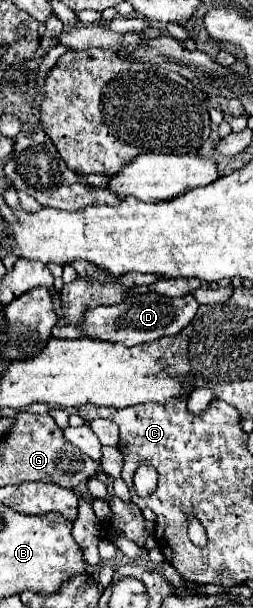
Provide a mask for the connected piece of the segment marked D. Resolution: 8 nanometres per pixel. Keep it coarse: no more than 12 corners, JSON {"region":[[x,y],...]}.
{"region":[[148,291],[90,309],[92,339],[134,347],[180,333],[192,295]]}

